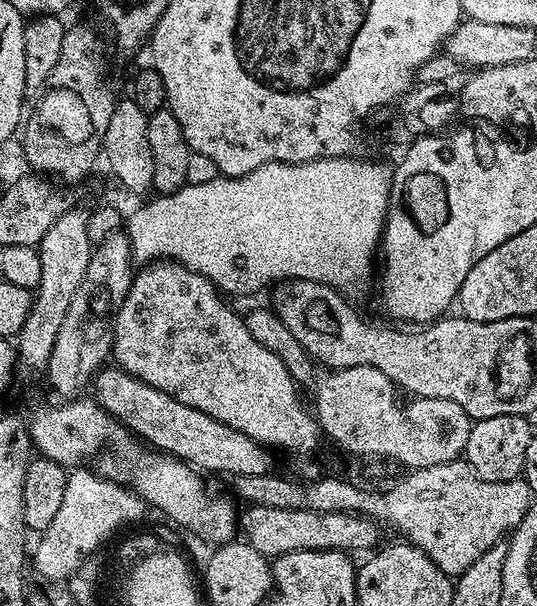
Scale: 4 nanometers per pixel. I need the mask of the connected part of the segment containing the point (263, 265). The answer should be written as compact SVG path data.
M329 157L314 159L308 163L266 163L253 173L245 173L236 179L220 177L213 181L205 181L205 185L188 183L186 187L175 191L172 195L159 195L159 215L167 215L167 251L171 251L171 261L204 275L215 288L228 296L235 295L242 289L243 283L251 291L259 291L266 283L290 281L292 279L308 279L318 283L328 283L330 287L344 289L350 283L359 283L371 275L371 262L376 262L377 252L381 247L381 236L387 217L387 202L391 192L392 168L383 163L374 163L371 159L355 159L356 157Z

